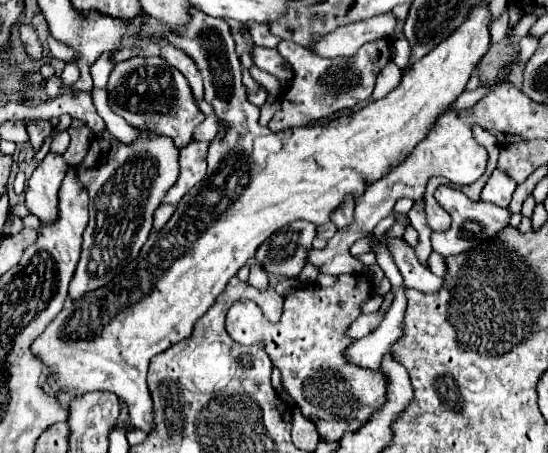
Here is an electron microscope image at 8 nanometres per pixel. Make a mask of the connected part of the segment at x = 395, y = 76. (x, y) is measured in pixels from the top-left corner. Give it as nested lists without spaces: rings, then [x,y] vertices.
[[[390,60],[390,62],[382,68],[382,72],[378,74],[378,80],[376,80],[376,88],[374,88],[372,98],[374,98],[374,100],[384,98],[392,88],[396,88],[396,86],[400,84],[400,80],[402,80],[402,70]]]

